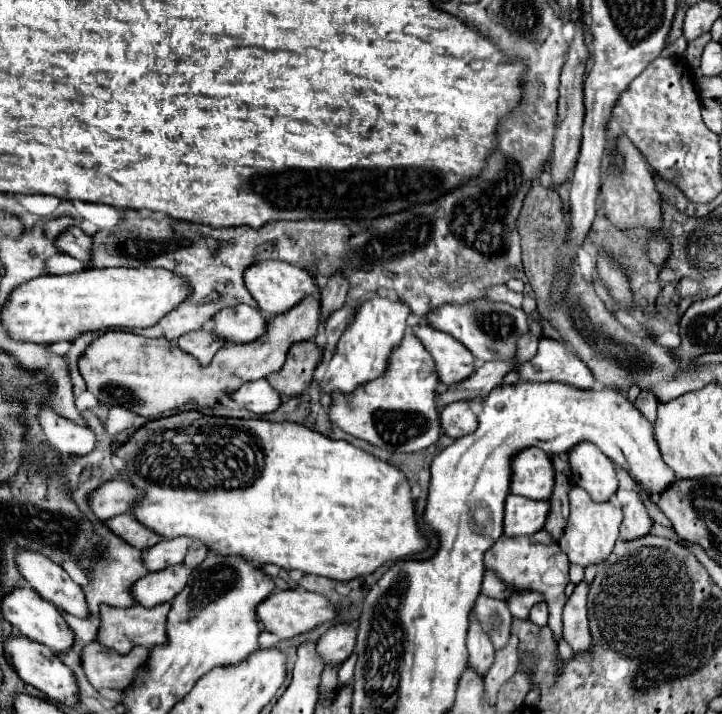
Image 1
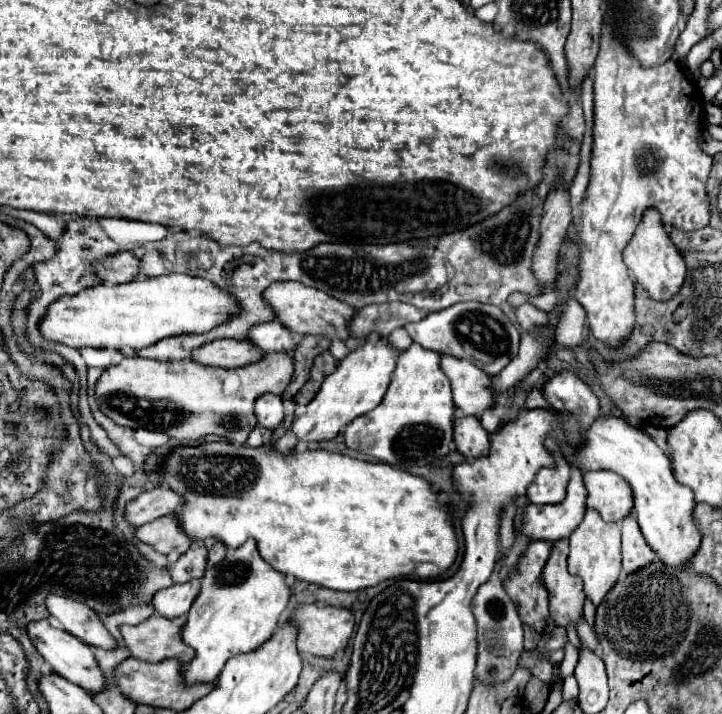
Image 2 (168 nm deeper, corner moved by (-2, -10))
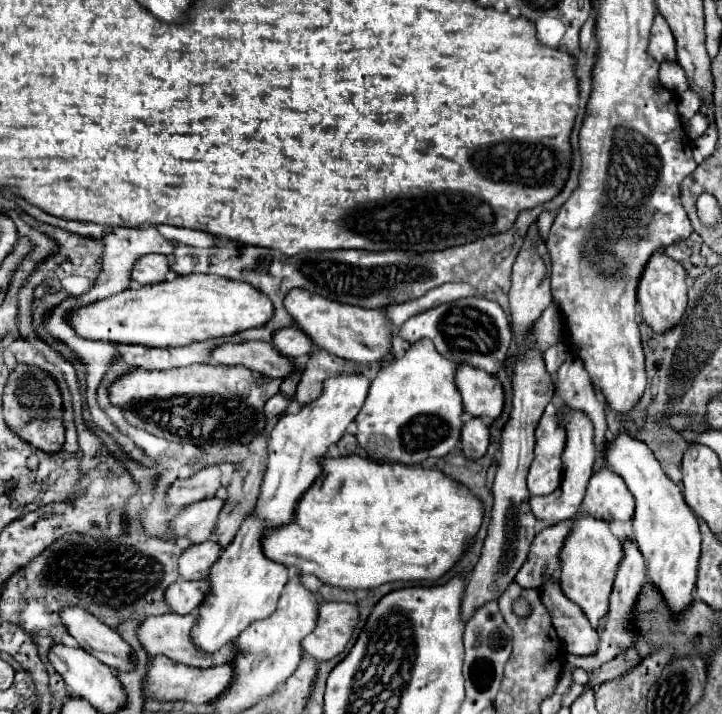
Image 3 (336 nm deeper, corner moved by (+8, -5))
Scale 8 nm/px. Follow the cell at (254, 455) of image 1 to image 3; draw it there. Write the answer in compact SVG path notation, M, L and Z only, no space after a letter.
M349 454L349 456L341 456L341 458L327 456L327 458L321 458L319 464L321 464L323 472L297 502L293 520L289 524L275 526L271 530L267 528L261 538L261 548L263 548L263 554L267 558L271 558L273 562L279 562L287 568L293 566L301 574L315 574L321 582L325 582L329 586L355 590L355 588L375 588L375 586L381 586L385 582L393 582L393 580L437 580L459 560L459 556L467 548L469 540L477 534L477 530L481 526L481 518L483 518L481 500L475 494L471 494L467 488L459 490L459 484L439 470L427 470L421 466L405 466L405 464L391 464L391 462L375 462L375 460L363 458L359 454Z

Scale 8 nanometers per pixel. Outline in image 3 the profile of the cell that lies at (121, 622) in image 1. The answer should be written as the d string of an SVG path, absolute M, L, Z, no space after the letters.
M163 614L163 616L149 616L145 622L139 624L137 628L137 638L141 642L141 646L147 650L149 656L157 656L157 654L165 654L177 662L185 662L189 666L197 666L197 668L209 668L209 666L217 666L217 664L225 664L229 660L229 656L233 656L233 644L223 646L219 652L215 654L205 654L201 650L197 650L191 642L189 642L189 630L193 626L193 618L195 614Z

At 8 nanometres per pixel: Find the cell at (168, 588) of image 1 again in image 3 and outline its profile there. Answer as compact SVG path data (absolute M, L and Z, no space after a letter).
M177 580L173 582L167 590L165 590L165 602L169 606L171 612L177 612L177 614L189 614L193 612L201 598L205 598L205 590L209 590L209 584L207 582L183 582L183 580Z

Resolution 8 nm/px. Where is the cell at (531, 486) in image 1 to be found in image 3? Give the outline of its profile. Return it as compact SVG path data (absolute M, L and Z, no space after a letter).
M551 402L535 430L535 460L527 475L527 488L531 496L545 496L557 490L561 482L561 452L565 448L563 426L557 418L557 406Z

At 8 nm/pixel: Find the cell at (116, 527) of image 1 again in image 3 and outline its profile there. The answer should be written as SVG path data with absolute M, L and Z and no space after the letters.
M213 496L213 498L205 498L201 502L181 508L177 518L169 526L171 536L175 536L175 538L185 536L191 540L191 544L209 540L221 506L223 506L223 498Z

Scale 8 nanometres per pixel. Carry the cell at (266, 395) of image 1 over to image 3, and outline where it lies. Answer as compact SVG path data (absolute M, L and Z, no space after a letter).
M275 394L273 398L269 398L269 400L265 402L265 418L271 420L271 418L277 416L277 414L285 414L289 404L291 404L291 400L287 400L283 394Z

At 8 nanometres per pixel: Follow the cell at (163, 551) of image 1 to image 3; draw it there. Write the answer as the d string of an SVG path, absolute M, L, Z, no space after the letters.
M207 540L201 544L193 544L179 556L179 578L181 580L201 580L209 572L209 566L217 560L221 548L217 542Z

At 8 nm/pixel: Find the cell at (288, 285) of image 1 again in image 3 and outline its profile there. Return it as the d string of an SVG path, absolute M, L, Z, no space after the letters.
M301 288L289 290L283 302L285 302L285 310L289 312L297 328L309 334L313 344L327 350L329 354L341 356L345 360L363 362L363 364L371 364L389 354L389 348L391 348L389 338L393 334L393 326L389 326L389 322L381 318L379 310L367 310L361 306L341 304L341 302L327 300L319 294L313 294Z

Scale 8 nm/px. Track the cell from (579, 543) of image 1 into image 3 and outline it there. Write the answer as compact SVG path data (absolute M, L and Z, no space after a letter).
M577 514L573 518L573 528L567 534L559 554L559 566L561 566L559 584L565 596L581 606L593 628L597 628L599 618L603 618L609 610L609 594L621 558L623 558L623 548L619 538L611 532L609 522L597 520L587 514Z

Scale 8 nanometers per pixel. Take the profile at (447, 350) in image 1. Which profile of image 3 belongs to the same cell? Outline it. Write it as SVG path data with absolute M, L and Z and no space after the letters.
M459 364L455 370L455 386L463 398L463 410L469 416L499 418L503 410L503 388L495 376Z

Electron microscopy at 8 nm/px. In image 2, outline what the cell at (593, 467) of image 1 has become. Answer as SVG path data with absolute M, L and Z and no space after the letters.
M587 471L587 507L595 509L605 521L621 521L633 509L631 485L611 471Z

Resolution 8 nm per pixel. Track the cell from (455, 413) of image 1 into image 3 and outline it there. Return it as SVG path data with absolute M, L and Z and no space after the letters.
M469 418L467 422L463 422L461 428L461 450L467 458L481 458L487 452L491 434L489 434L489 426L481 420L481 418Z

